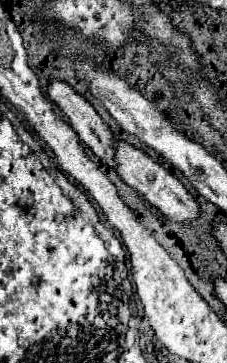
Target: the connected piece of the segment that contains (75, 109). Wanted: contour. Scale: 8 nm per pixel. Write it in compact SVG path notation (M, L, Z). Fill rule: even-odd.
M61 80L49 82L47 96L69 118L81 142L85 142L103 164L117 170L115 136L109 130L109 126L101 120L101 116L95 112L95 108L83 96L79 96L67 82Z

